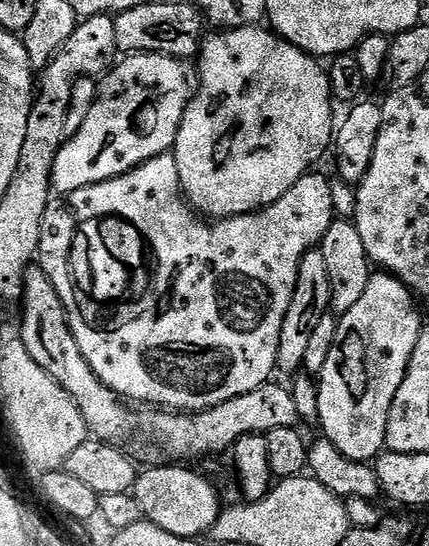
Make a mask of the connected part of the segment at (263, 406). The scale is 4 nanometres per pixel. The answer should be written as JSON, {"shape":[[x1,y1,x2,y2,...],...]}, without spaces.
{"shape":[[32,265,24,273,21,307,20,338,32,355,32,361,36,361,36,365,40,365,57,385,71,395,93,438,133,453,143,464,166,465,171,461,202,459,205,455,229,452,234,443,245,435,265,436,272,429,299,426,294,392,289,386,281,387,277,381,260,385,252,389,252,393,244,393,232,401,209,407,207,411,183,413,173,409,135,409,122,396,108,389,108,385,104,385,100,377,92,373,92,365,84,361,84,353,80,353,80,345,76,345,76,337,70,328,64,301,60,301,56,285,52,285,48,273,44,273,40,266]]}

